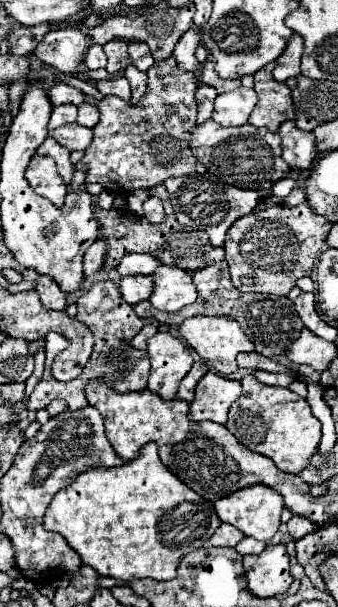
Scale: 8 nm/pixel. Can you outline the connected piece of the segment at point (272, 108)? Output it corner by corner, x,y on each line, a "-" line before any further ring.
269,63
253,75
259,103
249,117
249,123
253,127
267,127
271,133
277,133
279,125
287,119
295,119
291,89
285,83
273,79
271,71
275,67
275,63

